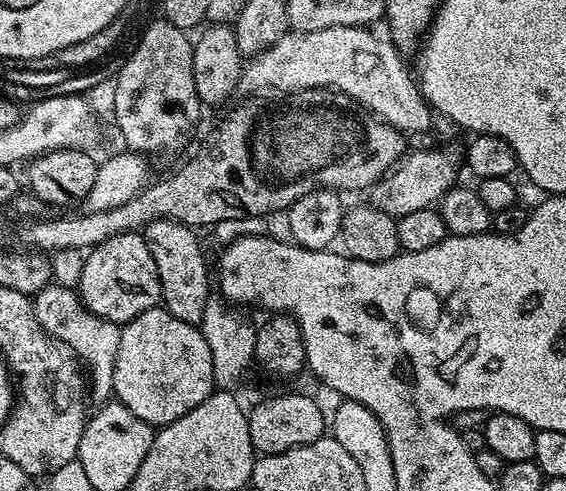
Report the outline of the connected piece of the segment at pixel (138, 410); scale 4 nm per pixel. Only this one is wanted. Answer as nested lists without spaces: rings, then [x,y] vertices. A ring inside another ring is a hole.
[[[158,305],[121,327],[113,395],[135,417],[160,429],[195,409],[214,390],[211,349],[194,324],[179,321]]]

